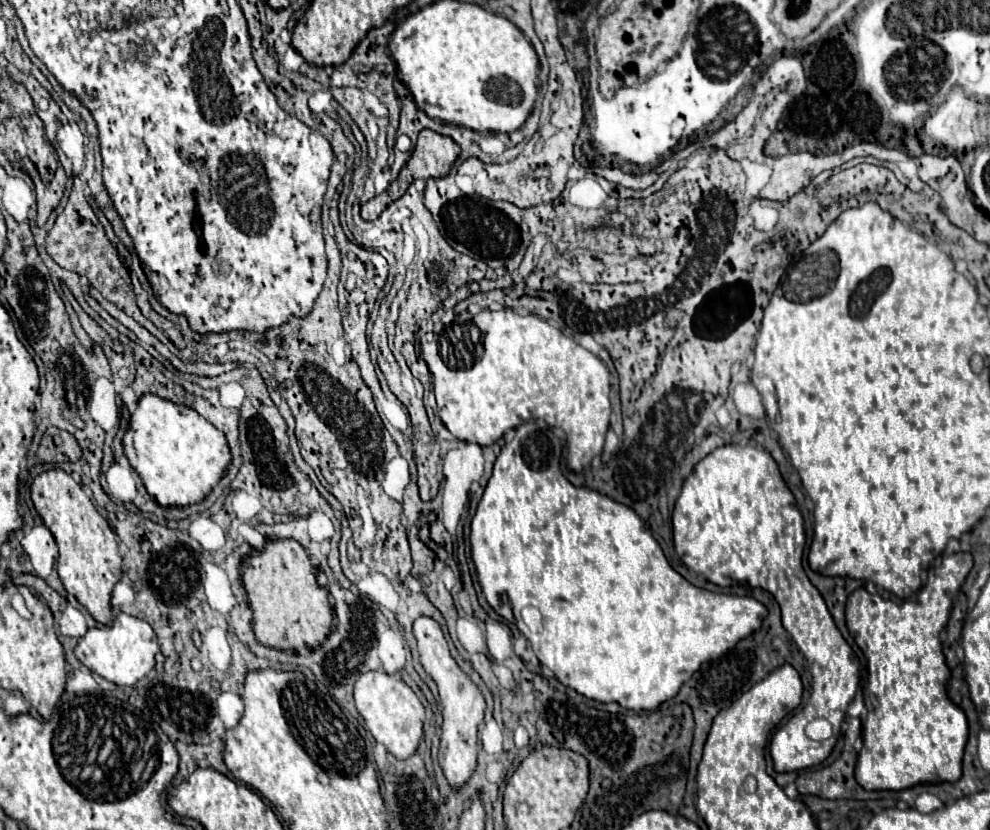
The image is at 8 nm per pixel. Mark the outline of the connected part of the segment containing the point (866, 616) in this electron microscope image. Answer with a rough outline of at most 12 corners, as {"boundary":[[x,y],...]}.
{"boundary":[[942,557],[916,601],[856,589],[846,625],[878,707],[866,791],[958,781],[968,719],[940,632],[974,561]]}

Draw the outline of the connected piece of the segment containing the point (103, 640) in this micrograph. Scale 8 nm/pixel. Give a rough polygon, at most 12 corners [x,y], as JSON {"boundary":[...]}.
{"boundary":[[120,613],[74,655],[120,687],[154,669],[152,627]]}

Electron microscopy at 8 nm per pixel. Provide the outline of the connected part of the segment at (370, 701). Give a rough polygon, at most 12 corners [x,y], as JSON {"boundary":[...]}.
{"boundary":[[360,675],[354,701],[396,759],[414,755],[424,705],[400,677]]}

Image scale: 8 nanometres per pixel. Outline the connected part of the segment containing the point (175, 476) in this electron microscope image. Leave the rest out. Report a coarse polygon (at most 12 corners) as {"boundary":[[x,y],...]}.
{"boundary":[[150,393],[122,443],[162,507],[200,503],[232,461],[220,429]]}

